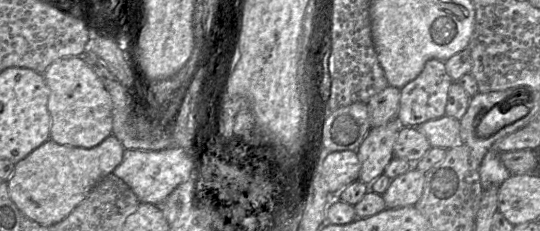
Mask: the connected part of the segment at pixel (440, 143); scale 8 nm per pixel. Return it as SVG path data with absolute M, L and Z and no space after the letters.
M443 115L417 126L417 129L427 138L431 147L449 149L459 138L460 122Z

